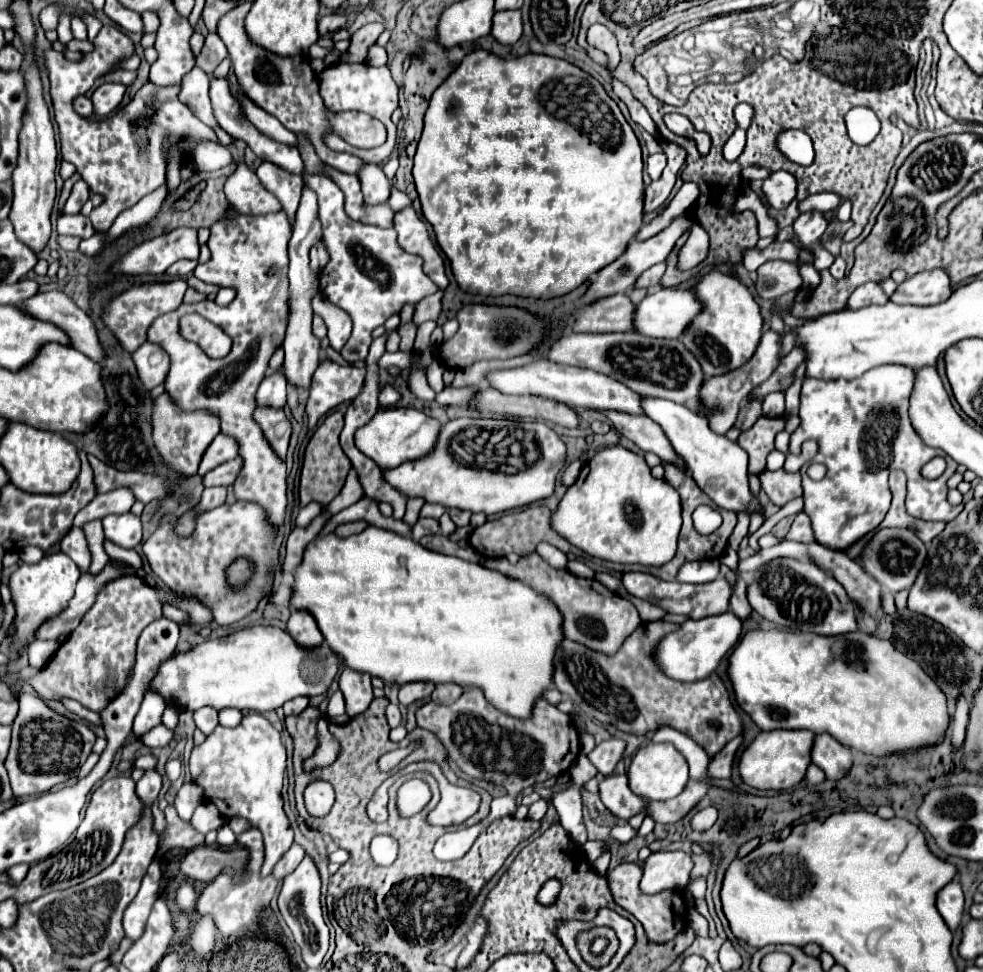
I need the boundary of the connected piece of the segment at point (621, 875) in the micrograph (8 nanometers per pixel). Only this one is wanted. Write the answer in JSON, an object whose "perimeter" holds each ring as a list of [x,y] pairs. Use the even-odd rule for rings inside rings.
{"perimeter":[[[621,864],[617,866],[615,870],[607,872],[607,880],[609,880],[609,888],[615,896],[615,902],[619,906],[623,906],[627,912],[631,912],[639,922],[643,925],[645,934],[651,942],[655,944],[663,944],[663,942],[669,942],[677,936],[677,928],[675,928],[675,922],[673,922],[673,908],[671,908],[671,902],[673,902],[673,892],[661,892],[661,894],[653,894],[653,896],[647,896],[639,890],[639,880],[641,880],[641,868],[637,864]]]}

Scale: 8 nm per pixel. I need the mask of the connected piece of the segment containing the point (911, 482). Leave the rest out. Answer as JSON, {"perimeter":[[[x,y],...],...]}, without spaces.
{"perimeter":[[[885,364],[877,366],[869,372],[865,372],[857,380],[819,380],[819,378],[805,378],[803,380],[803,390],[801,390],[801,410],[799,418],[801,424],[797,430],[791,434],[789,440],[789,452],[799,454],[801,444],[807,438],[815,438],[819,442],[819,452],[813,458],[813,462],[821,462],[829,468],[829,474],[821,482],[813,482],[805,472],[807,466],[801,468],[803,476],[803,498],[805,498],[805,512],[811,516],[813,532],[819,544],[835,550],[845,550],[851,546],[855,540],[865,536],[867,532],[875,530],[883,516],[887,514],[892,499],[892,494],[888,487],[889,472],[891,470],[903,470],[907,474],[907,512],[915,518],[921,520],[943,520],[951,522],[959,512],[963,510],[961,506],[951,506],[947,502],[947,478],[923,478],[921,468],[935,456],[941,456],[949,460],[949,456],[941,450],[935,450],[927,446],[921,436],[913,430],[911,418],[909,418],[909,396],[915,386],[915,370],[909,366],[901,364]]]}

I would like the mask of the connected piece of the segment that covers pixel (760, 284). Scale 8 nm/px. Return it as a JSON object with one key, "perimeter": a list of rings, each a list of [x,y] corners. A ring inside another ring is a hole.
{"perimeter":[[[771,260],[765,262],[757,270],[757,294],[763,300],[771,300],[777,296],[783,296],[789,290],[797,290],[802,286],[802,278],[797,262],[783,262],[783,260]]]}

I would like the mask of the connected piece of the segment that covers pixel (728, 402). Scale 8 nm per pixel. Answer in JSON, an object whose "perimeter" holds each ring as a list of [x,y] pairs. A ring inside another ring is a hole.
{"perimeter":[[[767,330],[763,334],[761,342],[759,342],[759,348],[757,348],[755,356],[743,368],[737,368],[735,372],[729,372],[727,376],[715,376],[715,378],[705,380],[701,400],[707,400],[707,404],[723,404],[723,408],[727,408],[727,412],[723,412],[723,416],[711,416],[709,426],[711,426],[713,432],[717,432],[719,436],[725,436],[729,432],[729,428],[733,426],[735,418],[737,418],[739,400],[743,400],[743,396],[747,396],[753,388],[757,388],[761,382],[765,382],[777,370],[777,366],[783,360],[781,358],[781,340],[783,340],[783,334]]]}

